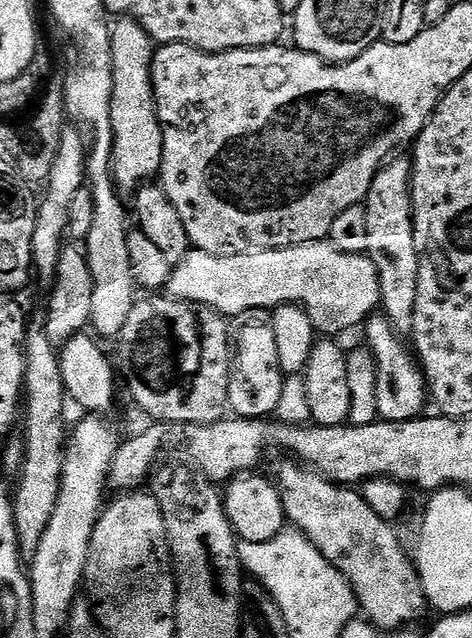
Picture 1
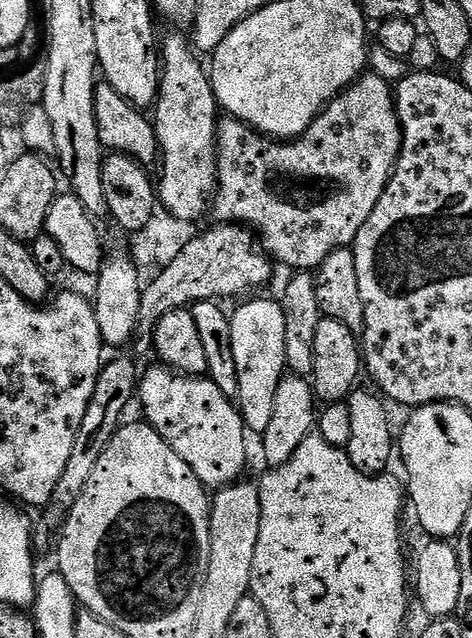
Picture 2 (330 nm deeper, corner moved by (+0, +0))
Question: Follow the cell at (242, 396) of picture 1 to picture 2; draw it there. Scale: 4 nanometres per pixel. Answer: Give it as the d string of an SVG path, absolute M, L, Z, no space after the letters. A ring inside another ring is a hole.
M252 300L244 304L235 313L231 313L230 338L234 338L234 362L238 366L238 390L235 399L238 401L240 416L244 420L245 429L249 433L263 434L266 426L270 426L270 418L274 415L274 394L278 394L280 381L286 375L286 318L284 309L272 300Z

